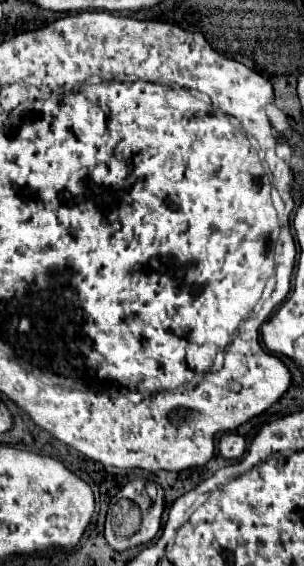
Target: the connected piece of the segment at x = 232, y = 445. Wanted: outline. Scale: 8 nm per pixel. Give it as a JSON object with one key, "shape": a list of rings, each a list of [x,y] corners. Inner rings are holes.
{"shape":[[[223,434],[221,440],[219,440],[219,452],[223,458],[227,460],[237,460],[243,456],[245,452],[245,438],[239,436],[239,434]]]}

